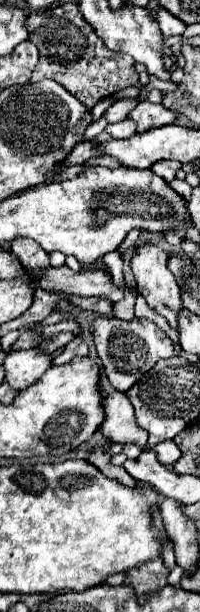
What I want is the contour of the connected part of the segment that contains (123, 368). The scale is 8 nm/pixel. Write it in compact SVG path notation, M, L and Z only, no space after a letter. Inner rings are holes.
M98 317L96 321L92 321L90 331L98 357L104 365L104 373L118 391L128 391L150 367L154 367L158 359L176 356L170 337L148 319L134 317L132 321L122 321L116 317Z

